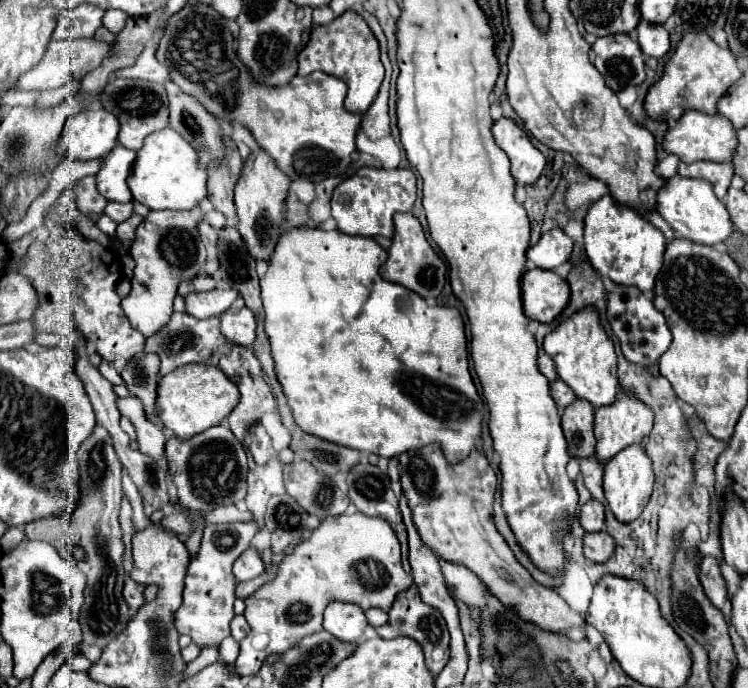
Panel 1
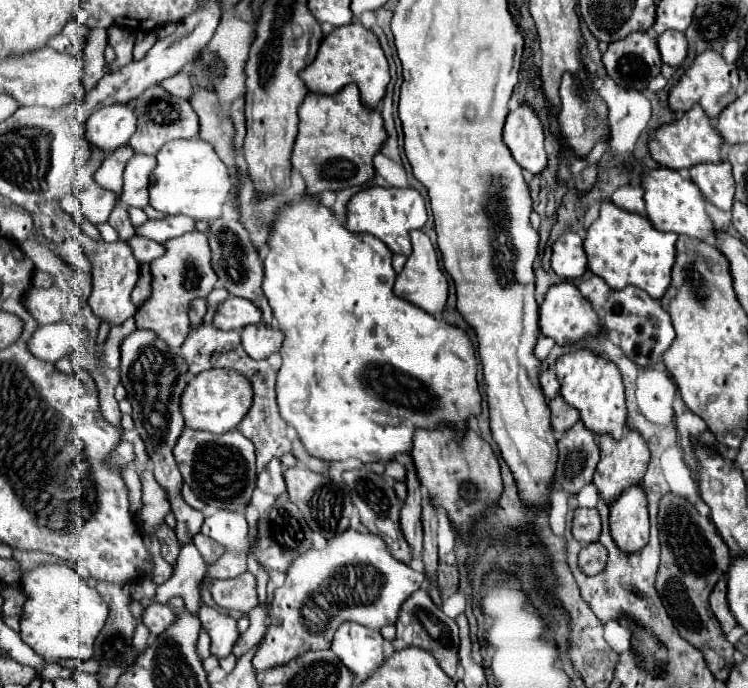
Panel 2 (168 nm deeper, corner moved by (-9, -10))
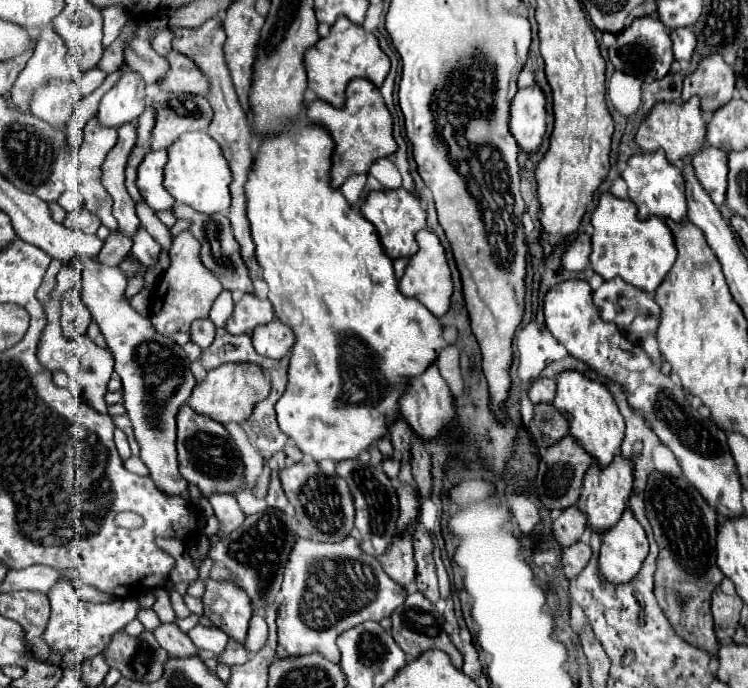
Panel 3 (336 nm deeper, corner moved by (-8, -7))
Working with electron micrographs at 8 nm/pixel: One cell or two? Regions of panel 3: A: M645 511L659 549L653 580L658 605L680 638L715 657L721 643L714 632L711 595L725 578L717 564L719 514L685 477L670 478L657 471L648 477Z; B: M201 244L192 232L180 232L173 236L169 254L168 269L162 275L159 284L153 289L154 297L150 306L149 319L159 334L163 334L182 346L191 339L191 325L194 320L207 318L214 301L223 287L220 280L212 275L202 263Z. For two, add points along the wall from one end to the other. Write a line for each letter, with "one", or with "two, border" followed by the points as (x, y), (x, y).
A: one
B: one

